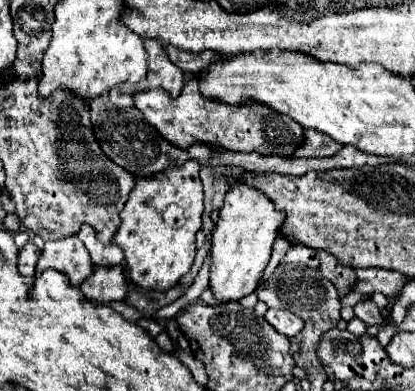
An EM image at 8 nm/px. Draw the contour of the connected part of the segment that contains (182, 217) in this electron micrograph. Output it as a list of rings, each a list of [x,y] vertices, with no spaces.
[[[187,159],[179,167],[159,171],[149,179],[137,179],[121,211],[121,225],[113,241],[125,253],[131,279],[147,289],[167,291],[191,269],[195,259],[195,233],[201,229],[203,185],[197,159]]]

